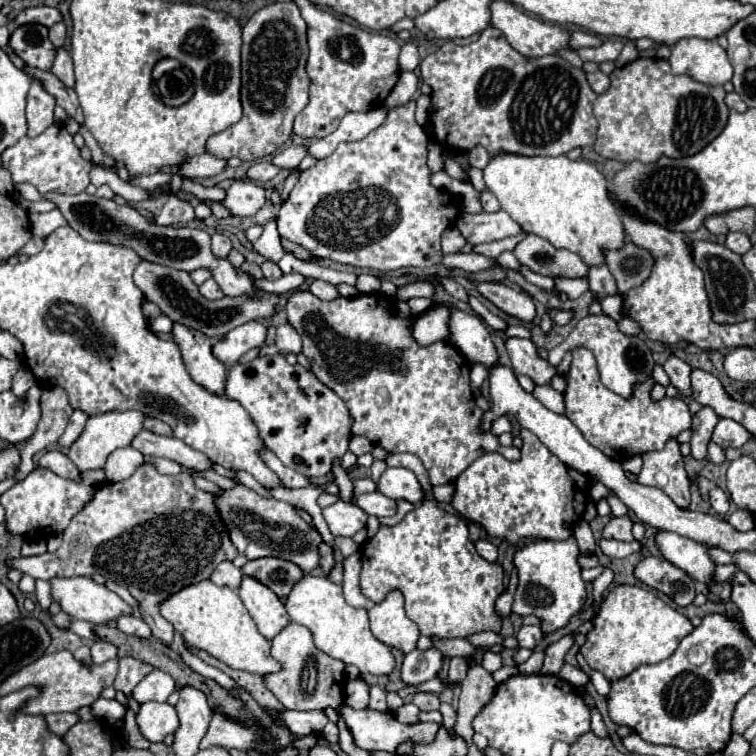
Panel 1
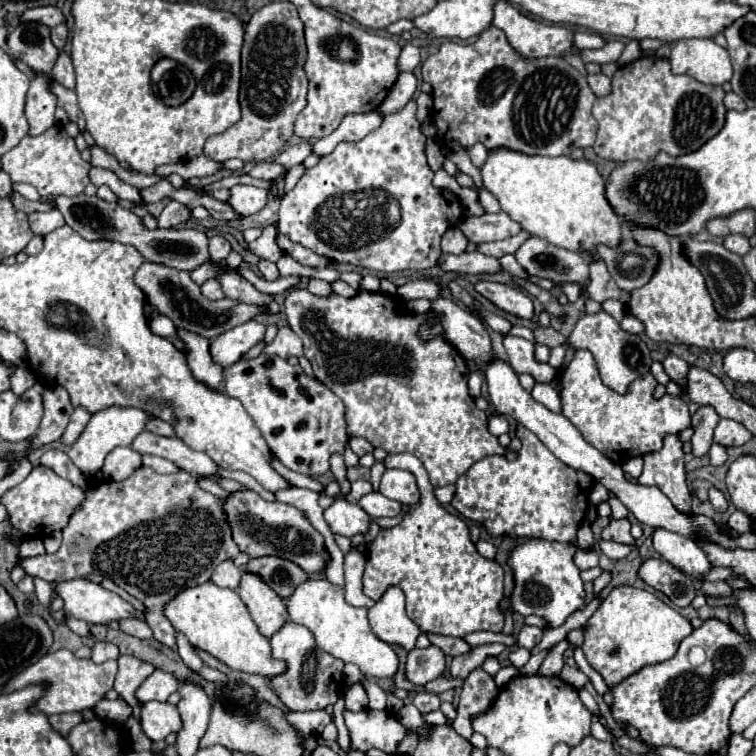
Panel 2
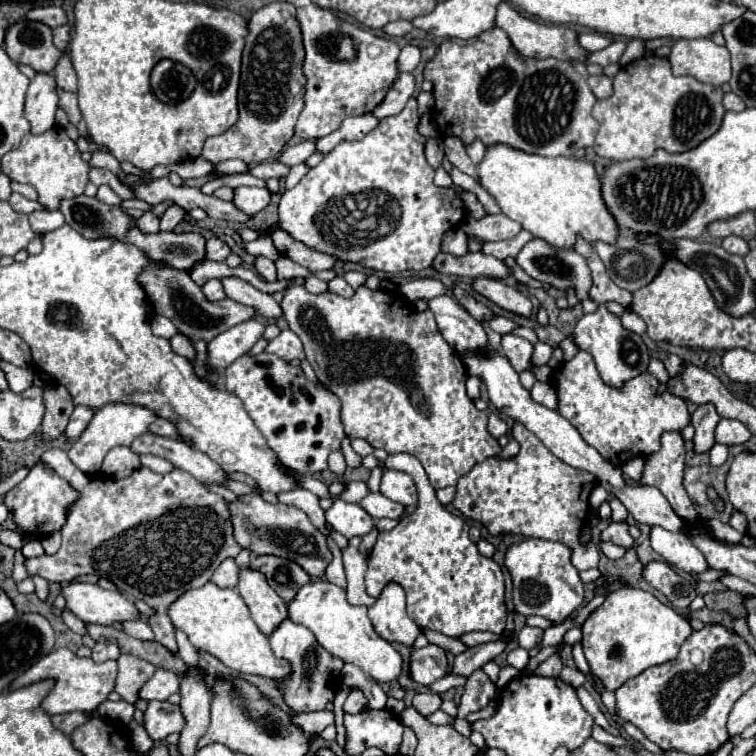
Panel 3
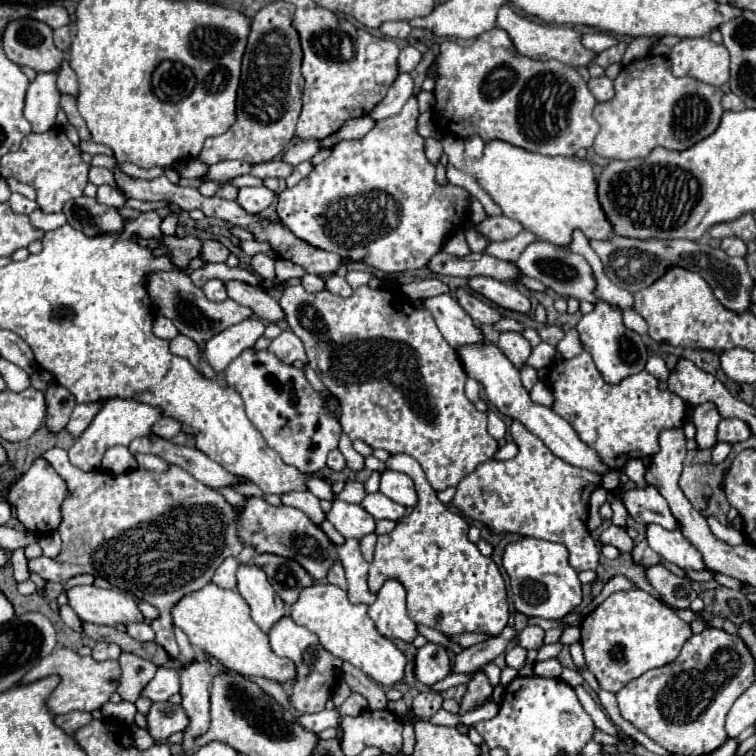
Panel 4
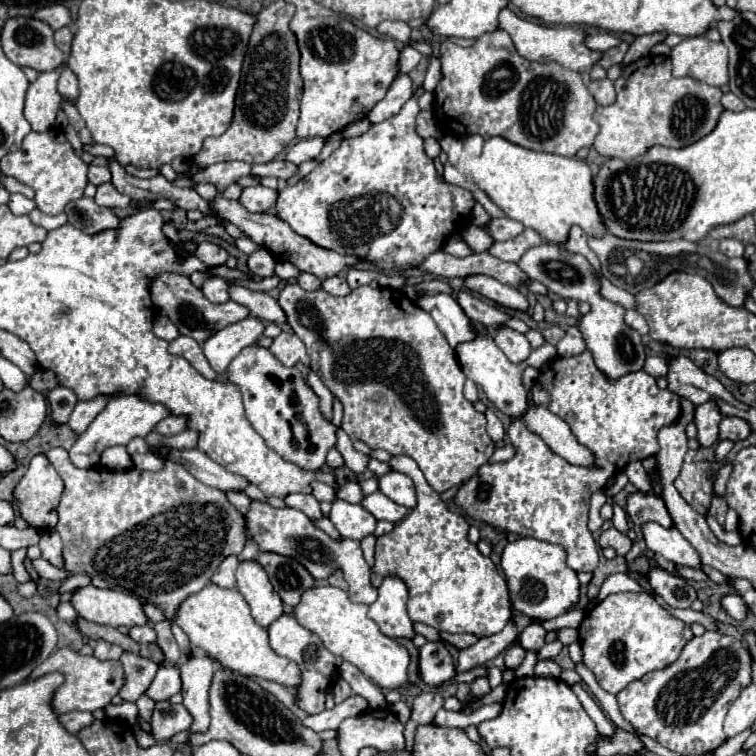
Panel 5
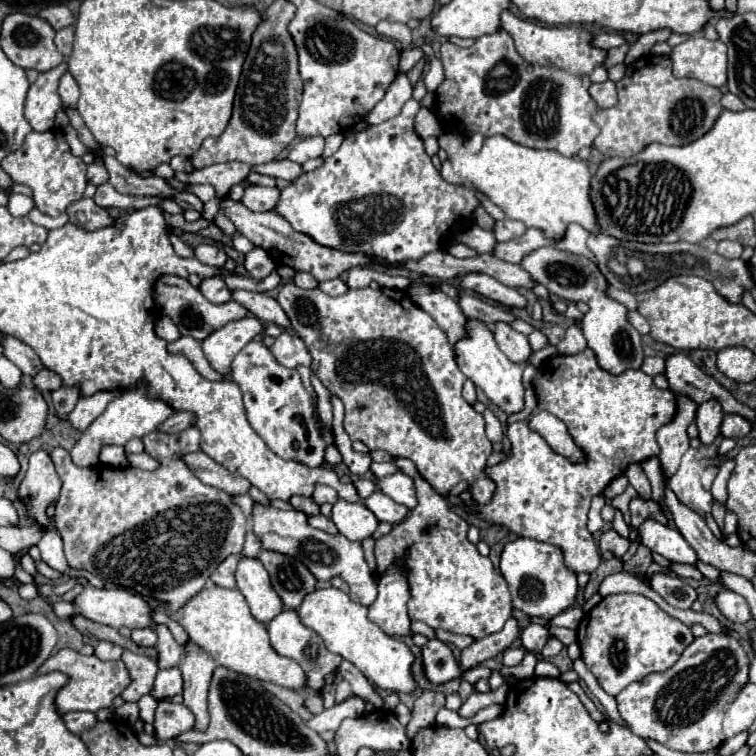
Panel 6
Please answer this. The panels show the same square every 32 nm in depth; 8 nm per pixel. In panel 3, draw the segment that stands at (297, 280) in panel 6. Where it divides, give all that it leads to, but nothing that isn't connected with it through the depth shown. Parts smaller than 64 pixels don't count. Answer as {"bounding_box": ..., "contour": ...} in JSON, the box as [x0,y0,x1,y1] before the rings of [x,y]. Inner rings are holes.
{"bounding_box":[304,274,328,294],"contour":[[[314,274],[306,276],[306,282],[304,282],[304,288],[306,288],[308,292],[312,292],[312,294],[320,294],[320,292],[326,292],[326,290],[328,290],[326,282],[324,282],[324,280],[318,280],[318,278],[314,276]]]}

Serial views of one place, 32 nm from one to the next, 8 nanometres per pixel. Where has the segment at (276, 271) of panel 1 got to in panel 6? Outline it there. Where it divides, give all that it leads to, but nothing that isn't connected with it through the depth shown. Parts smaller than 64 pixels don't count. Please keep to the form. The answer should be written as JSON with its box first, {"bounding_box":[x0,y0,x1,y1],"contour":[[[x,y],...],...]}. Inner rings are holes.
{"bounding_box":[244,248,274,280],"contour":[[[254,248],[246,254],[244,258],[244,268],[250,272],[252,278],[256,280],[262,280],[266,278],[272,270],[274,270],[274,262],[272,258],[268,256],[268,252],[264,252],[262,248]]]}

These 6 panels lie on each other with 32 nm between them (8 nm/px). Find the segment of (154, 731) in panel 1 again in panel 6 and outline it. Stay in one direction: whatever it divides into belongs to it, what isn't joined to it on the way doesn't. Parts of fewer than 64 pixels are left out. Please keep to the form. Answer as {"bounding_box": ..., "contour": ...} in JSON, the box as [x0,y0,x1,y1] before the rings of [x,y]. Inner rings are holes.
{"bounding_box":[154,702,194,740],"contour":[[[160,702],[158,710],[156,710],[154,728],[156,728],[158,740],[176,738],[178,734],[194,728],[194,714],[184,704]]]}

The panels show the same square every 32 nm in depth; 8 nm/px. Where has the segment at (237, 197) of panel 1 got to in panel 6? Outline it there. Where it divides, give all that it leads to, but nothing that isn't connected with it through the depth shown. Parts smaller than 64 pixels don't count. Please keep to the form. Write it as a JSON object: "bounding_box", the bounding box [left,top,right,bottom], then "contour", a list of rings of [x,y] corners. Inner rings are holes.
{"bounding_box":[242,186,280,212],"contour":[[[248,186],[242,198],[242,204],[254,212],[274,210],[280,198],[278,188],[262,188],[262,186]]]}

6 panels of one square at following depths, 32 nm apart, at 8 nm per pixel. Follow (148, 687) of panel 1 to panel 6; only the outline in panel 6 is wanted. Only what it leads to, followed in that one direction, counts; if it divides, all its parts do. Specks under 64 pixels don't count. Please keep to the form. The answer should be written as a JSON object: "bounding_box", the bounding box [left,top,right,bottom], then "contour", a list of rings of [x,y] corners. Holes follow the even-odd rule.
{"bounding_box":[152,668,182,698],"contour":[[[168,668],[168,670],[160,670],[156,674],[156,682],[154,682],[154,690],[152,696],[154,698],[172,698],[174,694],[180,694],[182,688],[182,674],[178,668]]]}

